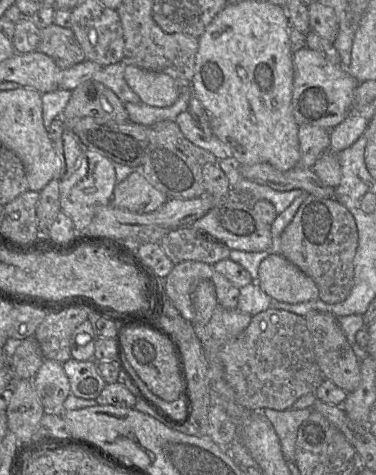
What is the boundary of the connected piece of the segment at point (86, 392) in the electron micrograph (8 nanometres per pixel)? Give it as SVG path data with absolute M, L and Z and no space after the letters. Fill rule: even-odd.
M71 358L62 366L70 383L70 393L78 398L95 400L106 386L93 359L78 361Z

